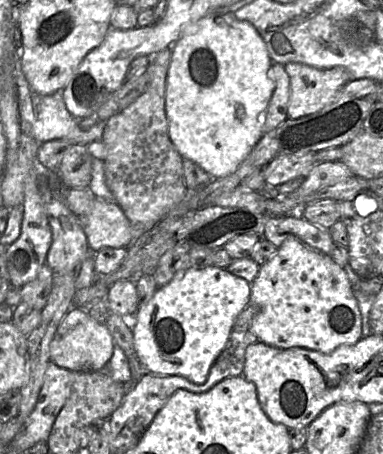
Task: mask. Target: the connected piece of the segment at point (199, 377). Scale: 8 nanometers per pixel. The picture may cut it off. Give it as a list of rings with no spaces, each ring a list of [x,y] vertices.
[[[214,265],[201,269],[192,267],[187,268],[186,270],[177,274],[169,283],[158,288],[153,297],[144,306],[139,307],[134,317],[130,319],[132,324],[135,351],[139,361],[143,367],[152,374],[179,375],[195,384],[203,384],[208,378],[211,366],[226,347],[229,337],[234,330],[236,318],[250,304],[250,297],[251,283],[243,278],[231,274],[226,269],[222,269]]]

